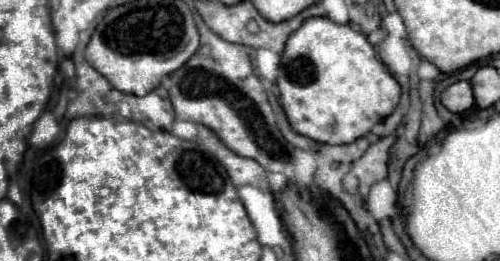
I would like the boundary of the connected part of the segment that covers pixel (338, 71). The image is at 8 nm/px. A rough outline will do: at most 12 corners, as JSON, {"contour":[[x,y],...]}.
{"contour":[[323,16],[287,38],[291,128],[349,144],[401,88],[367,36]]}

